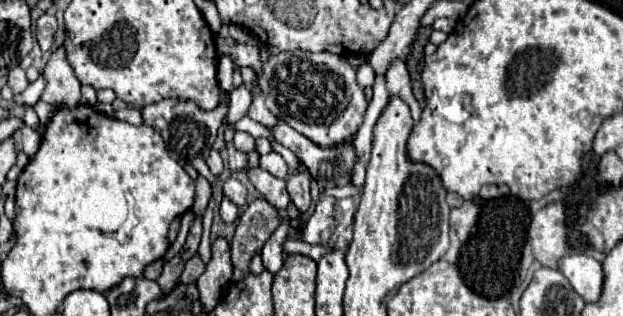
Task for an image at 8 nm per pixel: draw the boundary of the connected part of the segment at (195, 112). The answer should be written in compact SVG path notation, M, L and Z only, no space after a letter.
M221 91L221 107L215 107L213 111L201 111L201 107L197 107L197 103L189 103L189 101L179 101L179 99L163 99L159 103L151 103L147 105L141 115L143 115L143 123L157 129L163 139L171 145L171 153L173 159L181 161L183 165L189 163L193 169L197 169L201 175L205 175L209 181L213 181L215 177L211 175L211 171L205 165L205 159L217 139L217 131L225 121L227 115L227 93Z

